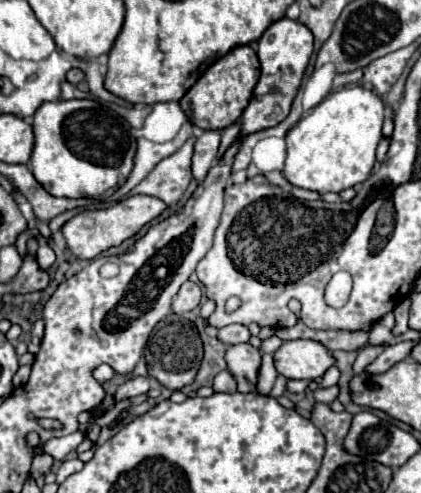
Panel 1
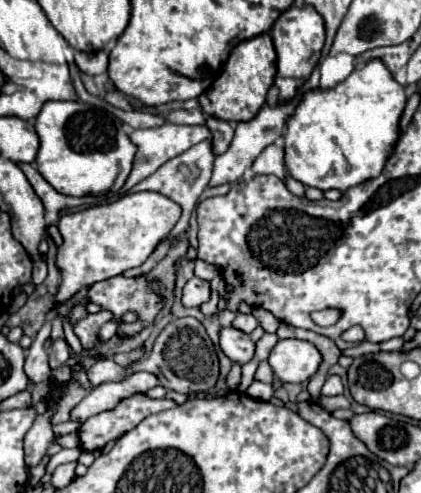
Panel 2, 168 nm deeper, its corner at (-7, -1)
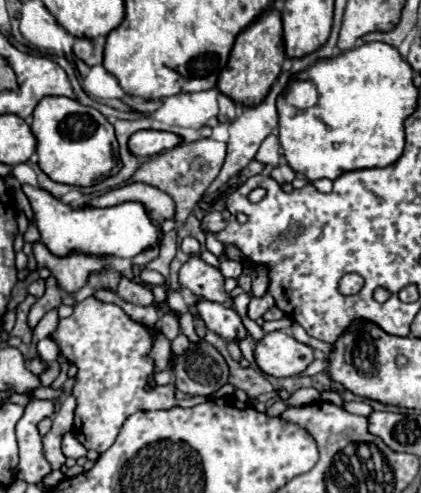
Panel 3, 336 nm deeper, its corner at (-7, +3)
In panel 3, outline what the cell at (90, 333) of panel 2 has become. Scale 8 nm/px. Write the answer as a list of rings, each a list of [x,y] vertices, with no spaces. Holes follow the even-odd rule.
[[[94,295],[86,297],[74,307],[70,317],[58,321],[50,337],[58,343],[60,355],[78,367],[72,387],[72,395],[76,397],[72,433],[86,449],[104,453],[116,439],[122,423],[136,411],[172,409],[174,405],[191,408],[203,403],[201,396],[177,399],[174,385],[154,387],[150,393],[144,391],[148,377],[154,373],[154,359],[150,357],[154,333],[146,325],[130,319],[114,303],[98,301]]]

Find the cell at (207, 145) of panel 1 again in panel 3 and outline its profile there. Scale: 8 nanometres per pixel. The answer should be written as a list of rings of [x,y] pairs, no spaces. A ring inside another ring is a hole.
[[[218,93],[218,105],[220,105],[220,123],[230,123],[236,119],[236,113],[234,113],[234,101],[230,97],[226,97],[224,93]]]

